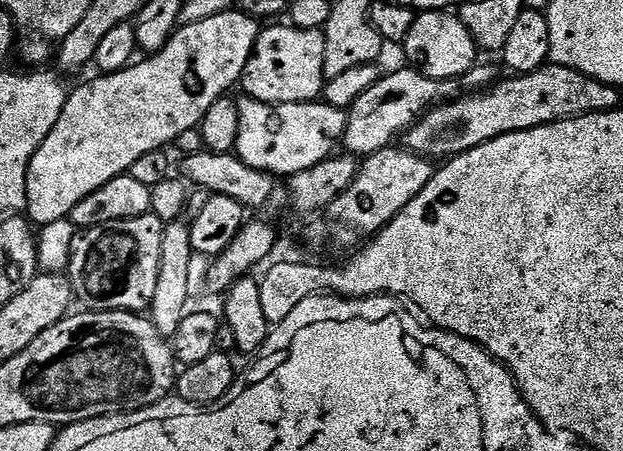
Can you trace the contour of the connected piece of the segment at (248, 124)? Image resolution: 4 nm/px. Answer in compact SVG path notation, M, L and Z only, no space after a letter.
M244 98L239 101L239 105L239 132L235 155L239 156L246 166L259 172L271 172L277 178L291 178L294 174L310 170L310 166L318 166L318 162L329 159L341 147L348 125L348 112L345 109L335 108L323 102L263 104Z

